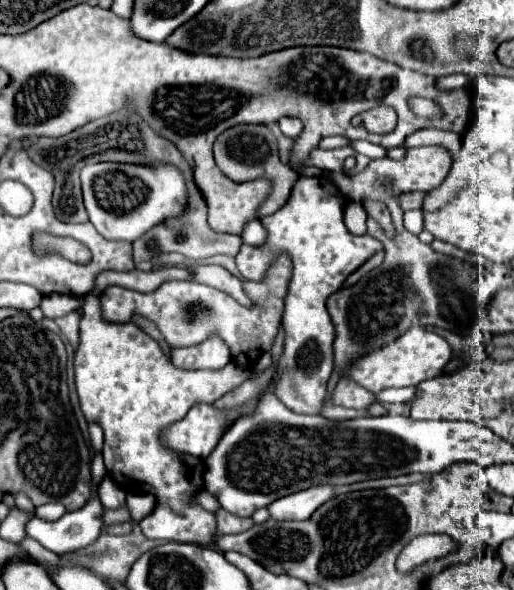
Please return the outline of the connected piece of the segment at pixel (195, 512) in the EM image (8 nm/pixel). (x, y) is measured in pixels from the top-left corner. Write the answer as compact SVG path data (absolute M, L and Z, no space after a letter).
M99 290L85 295L82 306L82 317L80 321L80 343L75 352L75 388L79 396L79 404L83 410L85 420L91 424L99 424L105 434L105 446L103 446L103 460L109 476L123 488L143 488L143 492L151 492L157 498L155 510L139 522L143 534L147 538L155 540L175 540L175 542L201 542L209 544L215 534L215 516L213 512L207 512L193 504L193 498L197 490L203 488L203 474L205 463L200 458L186 455L179 456L169 450L161 450L159 444L159 432L181 420L189 408L193 408L195 402L213 404L217 398L227 394L229 390L237 388L243 380L247 380L249 370L243 370L229 362L221 370L179 370L171 364L169 358L161 352L159 344L149 338L143 330L139 330L135 324L111 324L101 318L99 310Z

